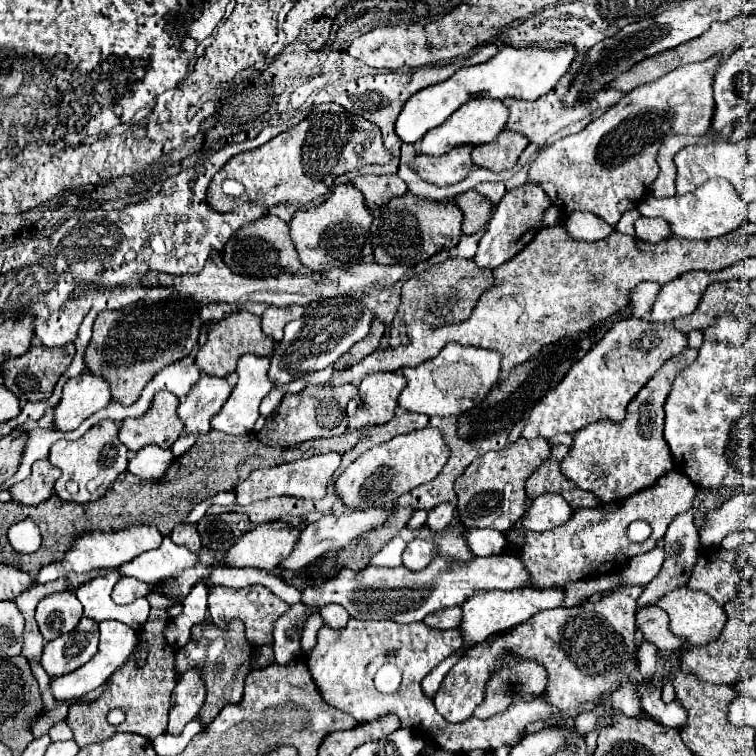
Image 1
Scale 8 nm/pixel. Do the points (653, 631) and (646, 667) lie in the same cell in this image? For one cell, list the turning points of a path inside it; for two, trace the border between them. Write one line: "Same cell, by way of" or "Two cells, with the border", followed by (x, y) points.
Two cells, with the border (641, 638), (644, 638), (645, 640), (647, 640), (647, 642), (650, 642), (651, 644), (653, 644), (653, 646), (656, 646), (656, 649), (658, 651)

